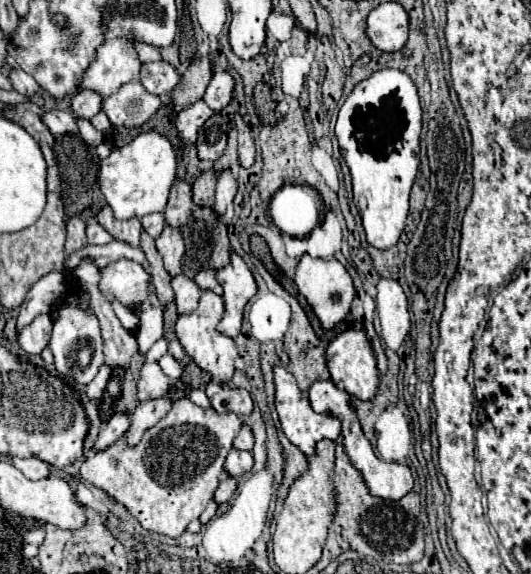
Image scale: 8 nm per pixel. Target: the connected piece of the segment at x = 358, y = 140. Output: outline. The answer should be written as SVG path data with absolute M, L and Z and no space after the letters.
M382 69L360 81L340 107L336 121L336 137L340 143L342 157L350 167L354 203L360 211L362 225L368 243L378 249L388 249L396 245L406 217L408 217L408 195L414 185L420 167L420 133L422 133L422 107L414 81L398 69Z

